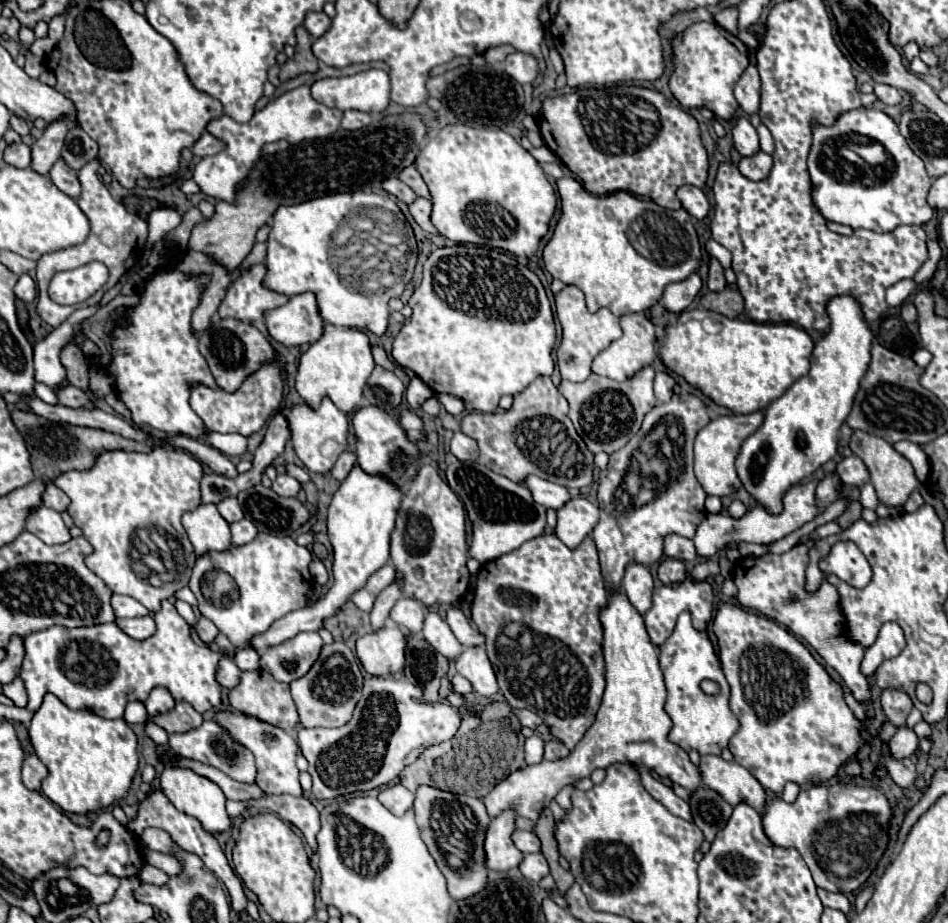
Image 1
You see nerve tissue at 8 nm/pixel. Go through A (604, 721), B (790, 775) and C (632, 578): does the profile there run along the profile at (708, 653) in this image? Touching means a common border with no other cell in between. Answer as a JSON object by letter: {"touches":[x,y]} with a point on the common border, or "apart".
{"A":{"touches":[664,704]},"B":{"touches":[728,701]},"C":"apart"}

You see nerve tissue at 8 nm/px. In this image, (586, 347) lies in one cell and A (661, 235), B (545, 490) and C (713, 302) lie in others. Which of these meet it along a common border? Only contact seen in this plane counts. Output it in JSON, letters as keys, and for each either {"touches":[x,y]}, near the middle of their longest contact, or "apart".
{"A":{"touches":[586,304]},"B":"apart","C":"apart"}

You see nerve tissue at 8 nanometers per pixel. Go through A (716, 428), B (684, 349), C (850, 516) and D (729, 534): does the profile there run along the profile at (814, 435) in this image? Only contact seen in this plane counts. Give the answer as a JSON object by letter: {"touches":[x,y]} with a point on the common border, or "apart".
{"A":{"touches":[740,449]},"B":{"touches":[793,381]},"C":"apart","D":{"touches":[781,498]}}

